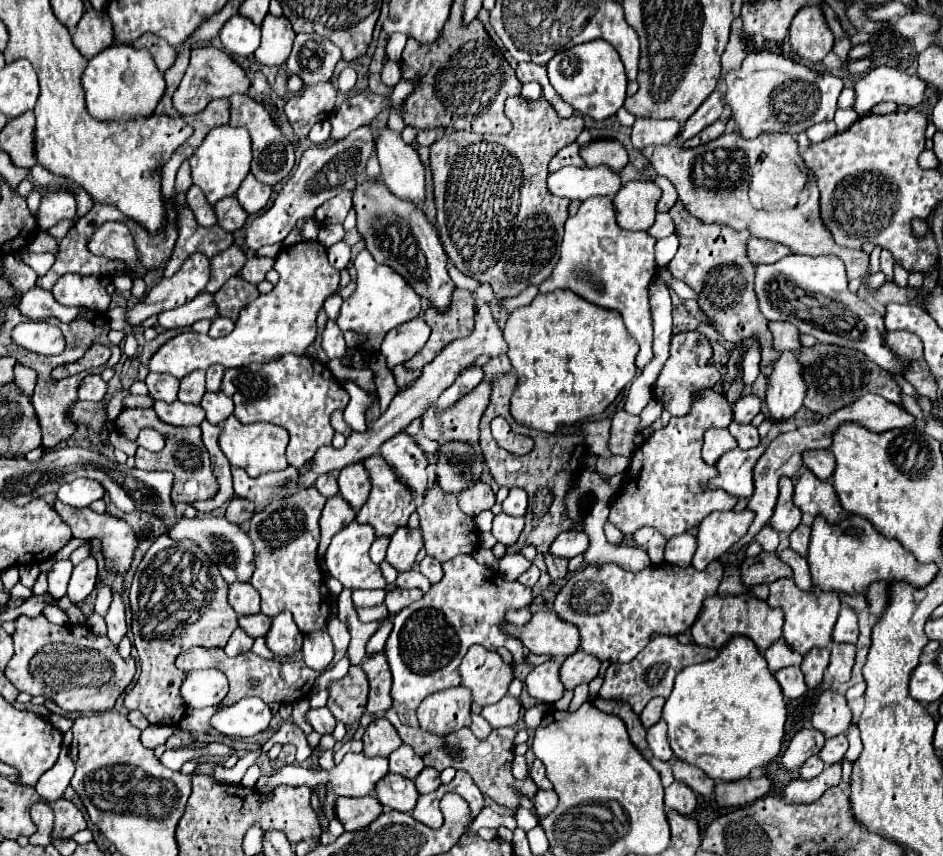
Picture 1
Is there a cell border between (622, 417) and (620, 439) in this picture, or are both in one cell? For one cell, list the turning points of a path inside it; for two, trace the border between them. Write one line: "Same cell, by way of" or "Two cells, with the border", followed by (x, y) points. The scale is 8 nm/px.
Same cell, by way of (616, 428)

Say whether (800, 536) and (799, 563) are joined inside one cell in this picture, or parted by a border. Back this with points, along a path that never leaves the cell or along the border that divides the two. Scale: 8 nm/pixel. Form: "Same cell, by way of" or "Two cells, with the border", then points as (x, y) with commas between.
Two cells, with the border (790, 547), (793, 550), (795, 550), (797, 554), (801, 554), (801, 556), (806, 556)

